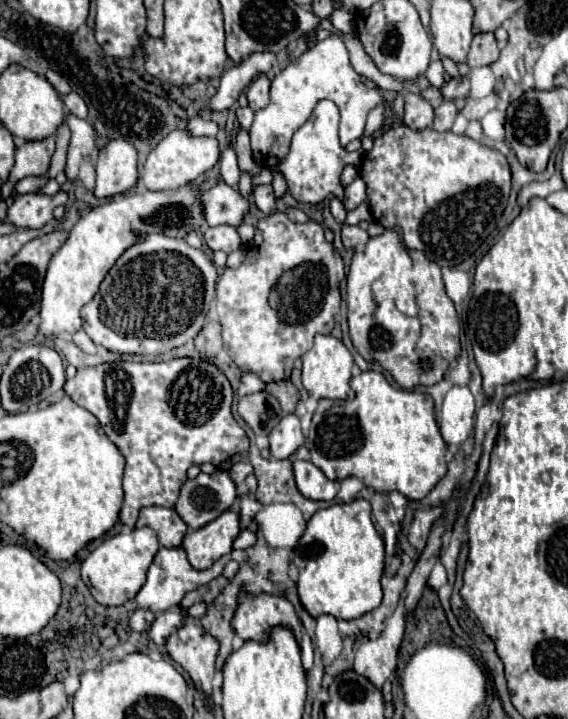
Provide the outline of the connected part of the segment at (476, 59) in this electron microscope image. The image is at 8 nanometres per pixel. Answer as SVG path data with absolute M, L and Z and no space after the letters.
M476 34L472 40L472 48L468 54L468 66L488 66L498 60L498 44L494 34Z

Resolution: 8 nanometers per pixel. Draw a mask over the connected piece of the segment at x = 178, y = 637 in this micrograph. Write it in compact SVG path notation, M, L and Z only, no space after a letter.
M186 620L186 626L170 636L166 650L174 658L174 662L178 662L190 674L196 690L212 698L212 674L218 642L210 640L210 636L206 636L206 632L198 628L198 624Z

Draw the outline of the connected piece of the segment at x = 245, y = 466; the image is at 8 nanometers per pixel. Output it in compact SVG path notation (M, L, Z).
M238 462L234 464L231 469L229 470L229 475L234 480L236 485L242 483L246 477L253 473L253 467L249 462Z

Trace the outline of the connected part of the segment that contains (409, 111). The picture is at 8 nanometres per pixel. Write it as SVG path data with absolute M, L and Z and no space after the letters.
M404 92L404 118L402 122L414 130L424 130L428 126L432 126L434 120L434 108L428 100L422 98L422 94L414 94L414 92Z

